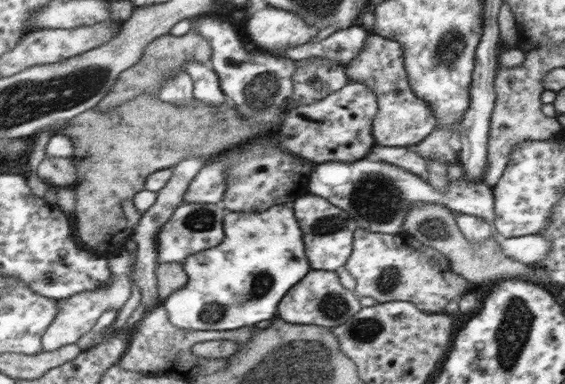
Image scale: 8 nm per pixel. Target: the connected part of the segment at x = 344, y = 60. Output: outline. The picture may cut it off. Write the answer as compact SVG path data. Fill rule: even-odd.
M360 24L336 31L319 42L307 43L301 47L290 48L284 52L284 57L296 62L312 58L324 58L336 61L338 65L346 66L362 54L365 40L370 32Z

